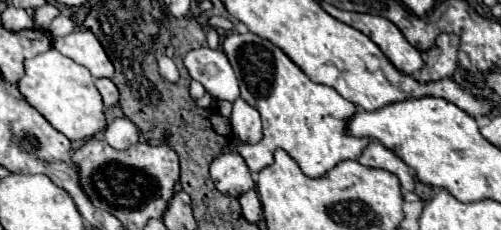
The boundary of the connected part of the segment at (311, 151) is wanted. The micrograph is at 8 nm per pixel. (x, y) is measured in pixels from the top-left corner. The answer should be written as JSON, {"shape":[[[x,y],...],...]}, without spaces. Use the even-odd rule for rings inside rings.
{"shape":[[[252,32],[228,34],[226,40],[222,42],[222,50],[228,56],[228,60],[236,72],[236,78],[240,82],[240,98],[246,100],[252,108],[256,108],[262,116],[264,138],[258,144],[243,145],[232,141],[234,152],[238,152],[244,158],[250,172],[260,172],[262,168],[270,166],[276,148],[286,150],[298,162],[302,172],[310,178],[324,176],[328,170],[332,170],[342,160],[358,160],[358,156],[362,154],[362,148],[366,148],[366,144],[370,140],[362,140],[362,138],[354,138],[354,136],[346,134],[346,124],[348,124],[350,116],[356,112],[356,106],[352,102],[342,98],[334,88],[330,88],[326,84],[312,82],[280,48],[276,48],[272,42],[260,38]]]}

